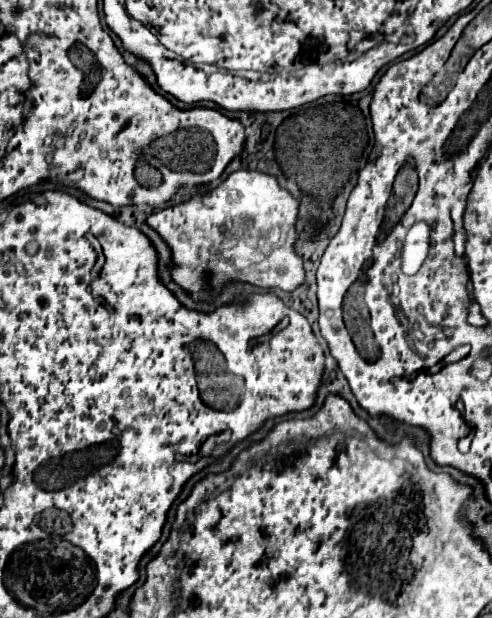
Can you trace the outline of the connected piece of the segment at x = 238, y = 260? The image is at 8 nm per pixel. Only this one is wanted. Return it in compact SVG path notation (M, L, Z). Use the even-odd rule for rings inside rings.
M238 170L238 172L232 172L218 188L214 188L212 192L208 194L202 194L202 196L194 196L190 198L188 202L182 202L182 204L176 204L176 206L168 206L156 214L152 214L148 218L148 224L170 244L172 248L172 262L174 262L174 270L172 270L172 278L188 292L194 294L194 298L206 298L204 290L206 290L206 280L204 276L210 274L210 288L212 292L210 294L216 294L224 282L228 280L240 280L240 282L248 282L248 284L254 284L254 286L260 286L260 288L280 288L280 290L286 290L286 292L292 292L294 288L298 288L302 282L304 282L304 268L302 268L302 258L294 252L294 242L296 242L296 214L298 214L298 200L292 198L286 190L282 190L278 184L276 184L276 178L274 176L268 176L268 174L260 174L260 172L248 172L248 170Z

